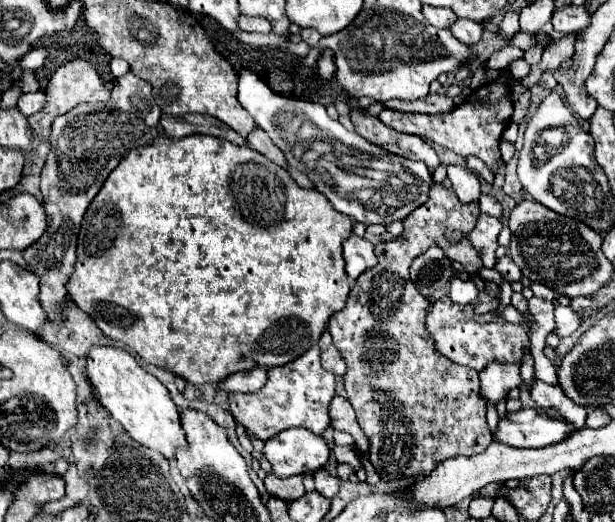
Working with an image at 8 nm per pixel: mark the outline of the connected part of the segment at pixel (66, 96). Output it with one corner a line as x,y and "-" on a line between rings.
76,59
76,61
70,61
70,63
62,65
52,75
52,79
48,81
48,87
46,87
46,105
38,113
30,115
28,123
34,129
32,133
34,133
34,137
38,137
38,141
48,141
50,139
50,131
52,131
52,121
58,115
68,113
78,103
106,103
108,99
110,99
110,91
106,89
106,85
100,79
100,75
96,73
96,69
88,61

